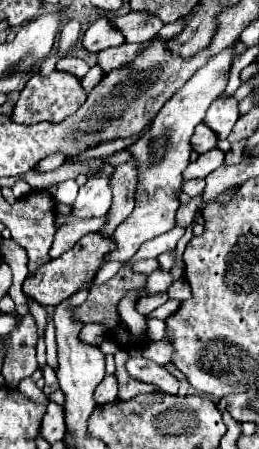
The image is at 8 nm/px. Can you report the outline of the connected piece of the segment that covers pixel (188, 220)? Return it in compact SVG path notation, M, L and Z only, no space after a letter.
M199 195L199 197L191 199L187 205L181 205L181 207L177 209L177 227L183 227L183 229L191 227L193 217L195 217L195 211L197 211L197 207L199 207L201 201L203 201L203 199L201 199L201 195Z

